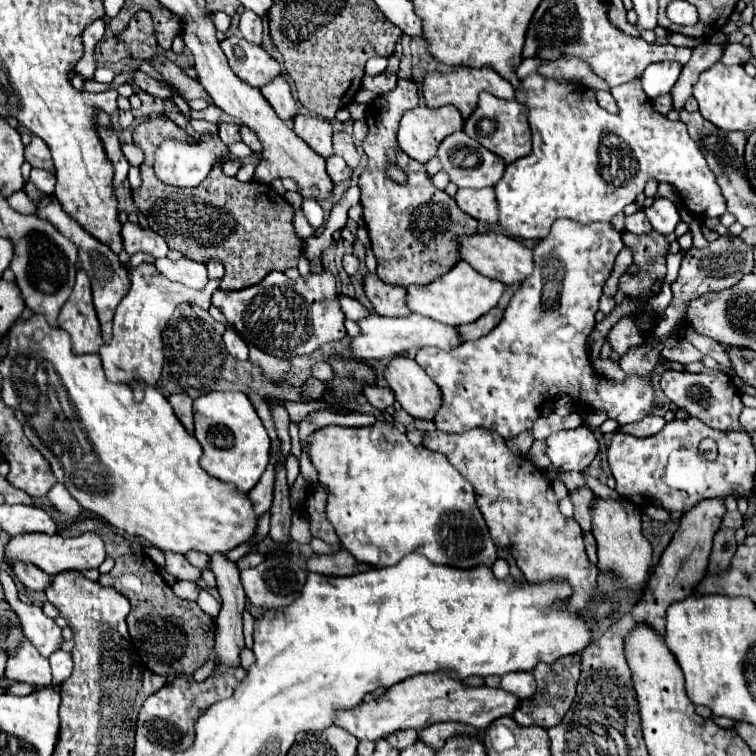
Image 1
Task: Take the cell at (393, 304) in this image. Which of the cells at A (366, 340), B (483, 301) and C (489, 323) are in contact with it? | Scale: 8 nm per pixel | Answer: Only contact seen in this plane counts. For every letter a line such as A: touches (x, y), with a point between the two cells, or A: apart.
A: touches (392, 316)
B: touches (405, 301)
C: apart

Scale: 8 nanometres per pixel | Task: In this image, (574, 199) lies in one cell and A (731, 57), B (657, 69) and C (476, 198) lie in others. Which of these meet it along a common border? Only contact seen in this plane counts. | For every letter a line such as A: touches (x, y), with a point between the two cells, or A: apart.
A: apart
B: touches (643, 89)
C: touches (497, 204)

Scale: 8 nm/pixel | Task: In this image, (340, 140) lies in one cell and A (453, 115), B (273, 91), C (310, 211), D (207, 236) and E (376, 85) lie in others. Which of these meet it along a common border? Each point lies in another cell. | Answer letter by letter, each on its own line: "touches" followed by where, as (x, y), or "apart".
A: apart
B: apart
C: apart
D: apart
E: apart

